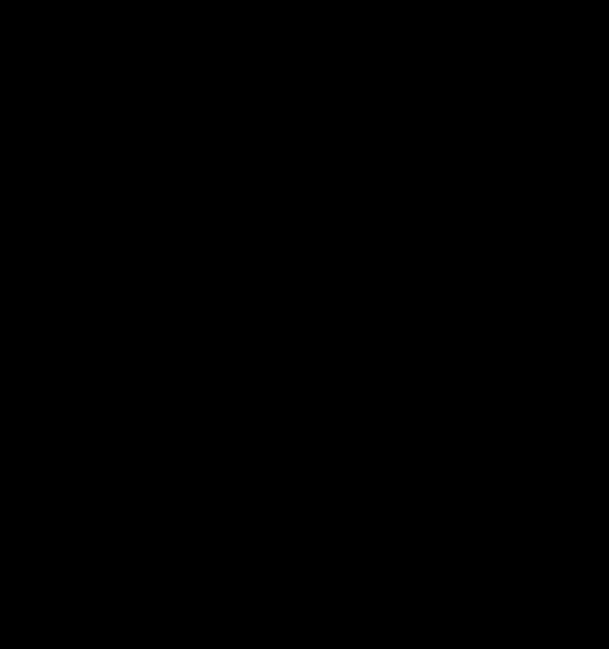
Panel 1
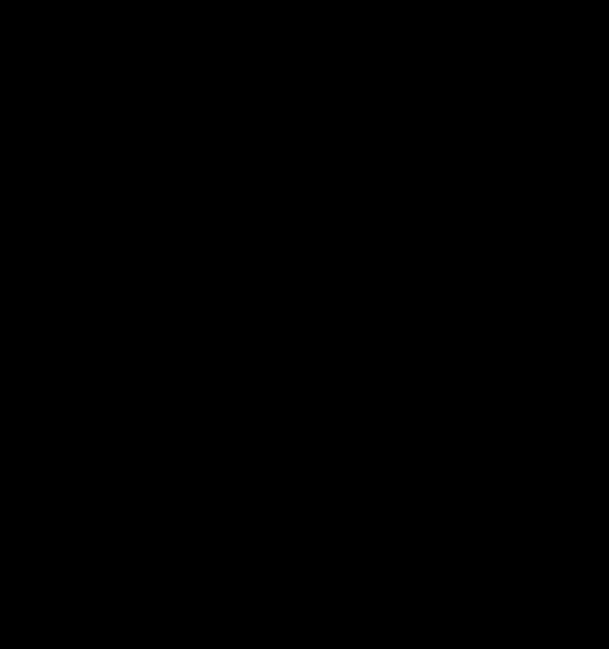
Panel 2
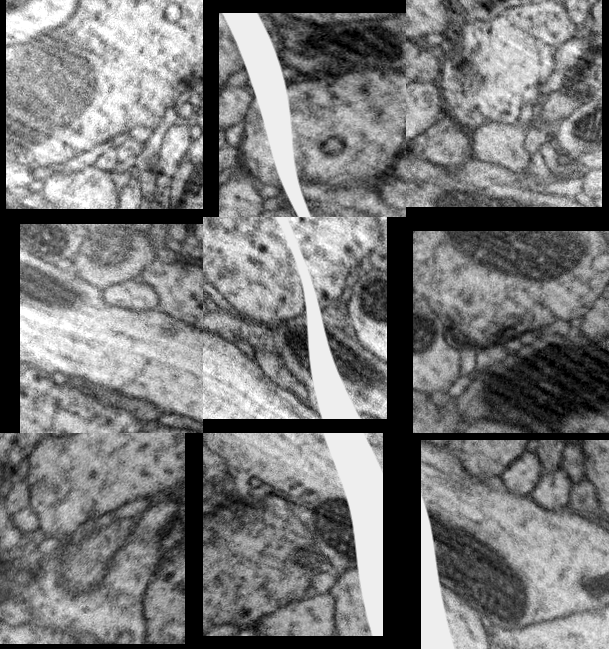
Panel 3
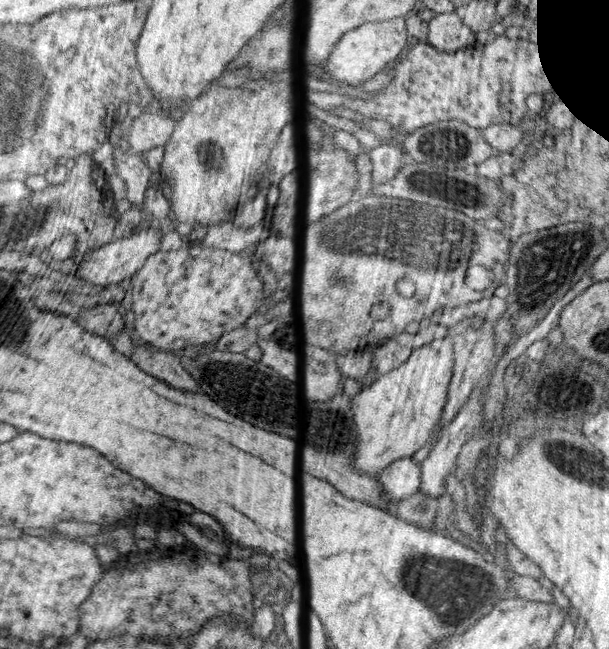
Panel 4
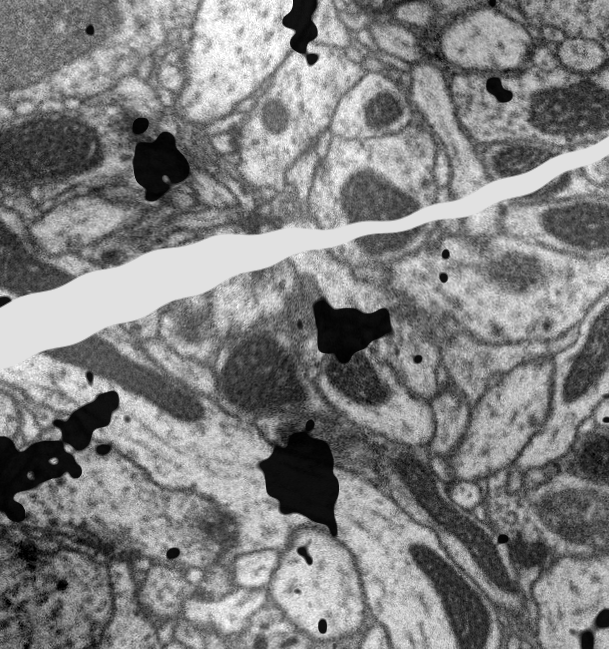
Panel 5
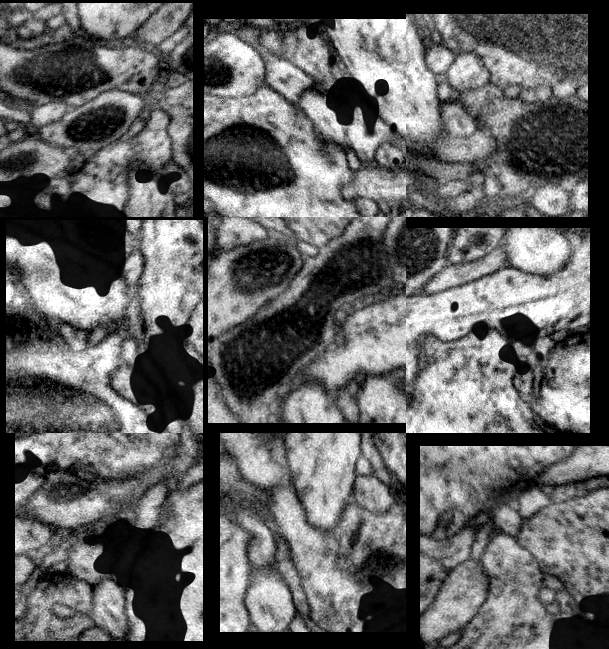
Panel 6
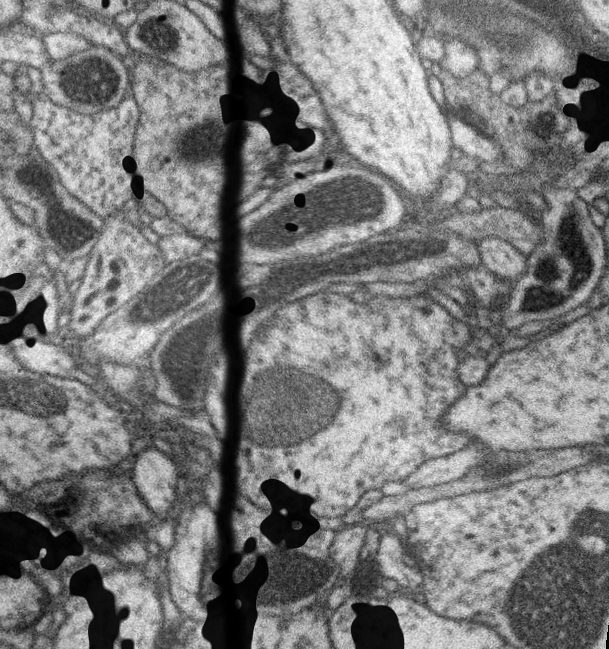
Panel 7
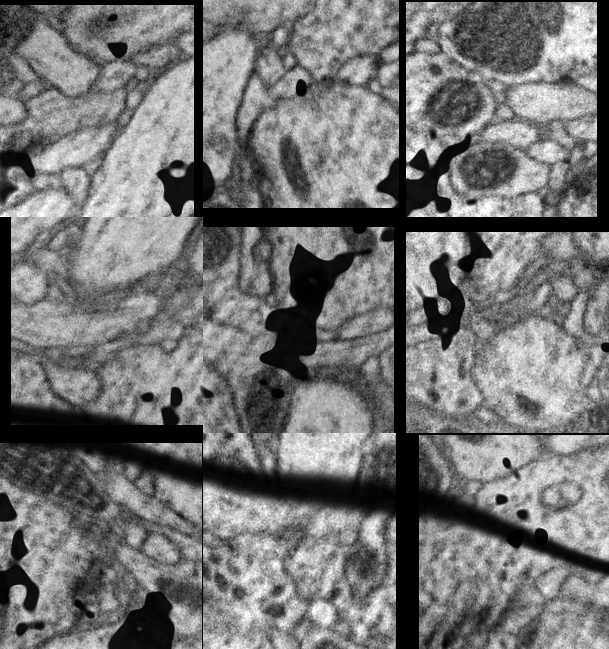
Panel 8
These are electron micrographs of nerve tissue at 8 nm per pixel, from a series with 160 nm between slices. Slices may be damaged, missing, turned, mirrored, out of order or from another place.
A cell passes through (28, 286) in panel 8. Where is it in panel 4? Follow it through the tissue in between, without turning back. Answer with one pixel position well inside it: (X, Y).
(112, 263)

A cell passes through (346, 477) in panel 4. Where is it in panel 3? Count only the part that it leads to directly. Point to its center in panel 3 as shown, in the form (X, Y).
(355, 379)

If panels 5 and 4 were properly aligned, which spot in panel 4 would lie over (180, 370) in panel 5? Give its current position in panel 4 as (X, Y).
(141, 354)

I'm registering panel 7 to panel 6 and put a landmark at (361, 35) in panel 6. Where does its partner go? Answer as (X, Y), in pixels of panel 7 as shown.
(310, 18)

